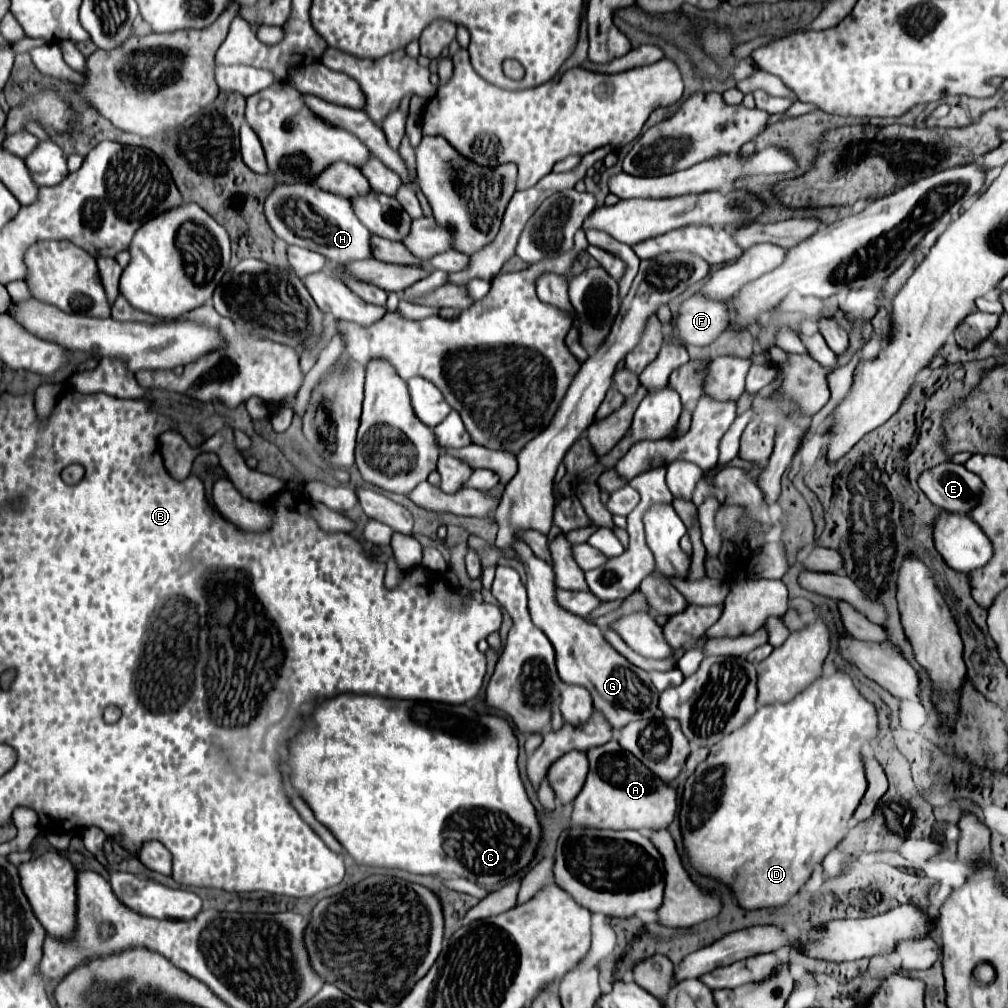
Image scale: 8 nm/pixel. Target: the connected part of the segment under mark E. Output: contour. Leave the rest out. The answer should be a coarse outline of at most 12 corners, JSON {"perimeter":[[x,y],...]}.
{"perimeter":[[943,463],[919,475],[919,489],[943,511],[969,515],[981,479]]}

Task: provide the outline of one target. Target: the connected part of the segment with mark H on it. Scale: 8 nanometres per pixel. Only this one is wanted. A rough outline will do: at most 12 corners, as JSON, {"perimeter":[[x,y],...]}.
{"perimeter":[[309,183],[265,197],[273,233],[333,263],[369,259],[345,197]]}

